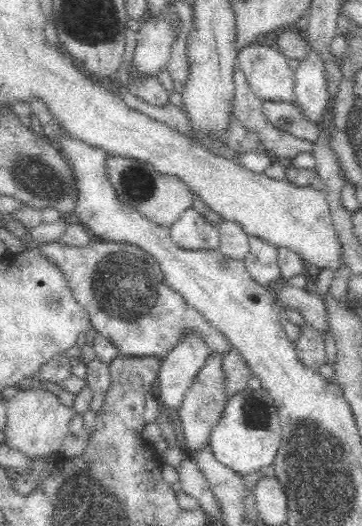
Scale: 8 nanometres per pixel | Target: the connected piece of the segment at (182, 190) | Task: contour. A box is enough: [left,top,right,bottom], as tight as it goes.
[105,156,194,227]

